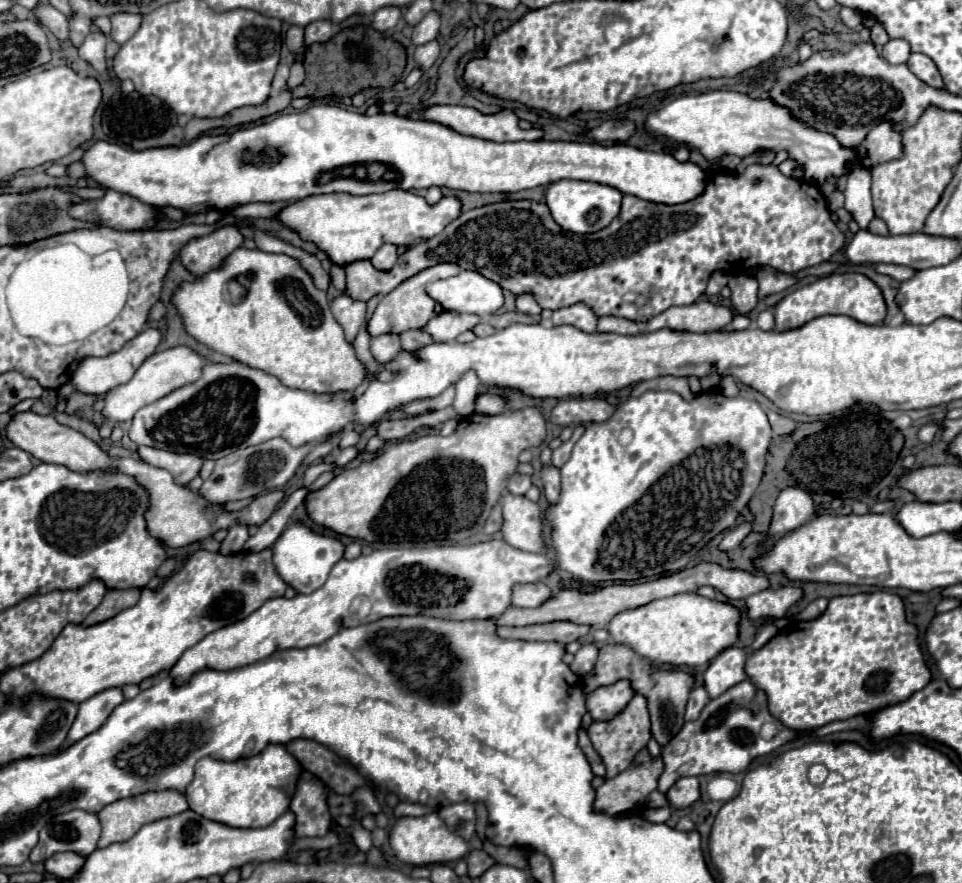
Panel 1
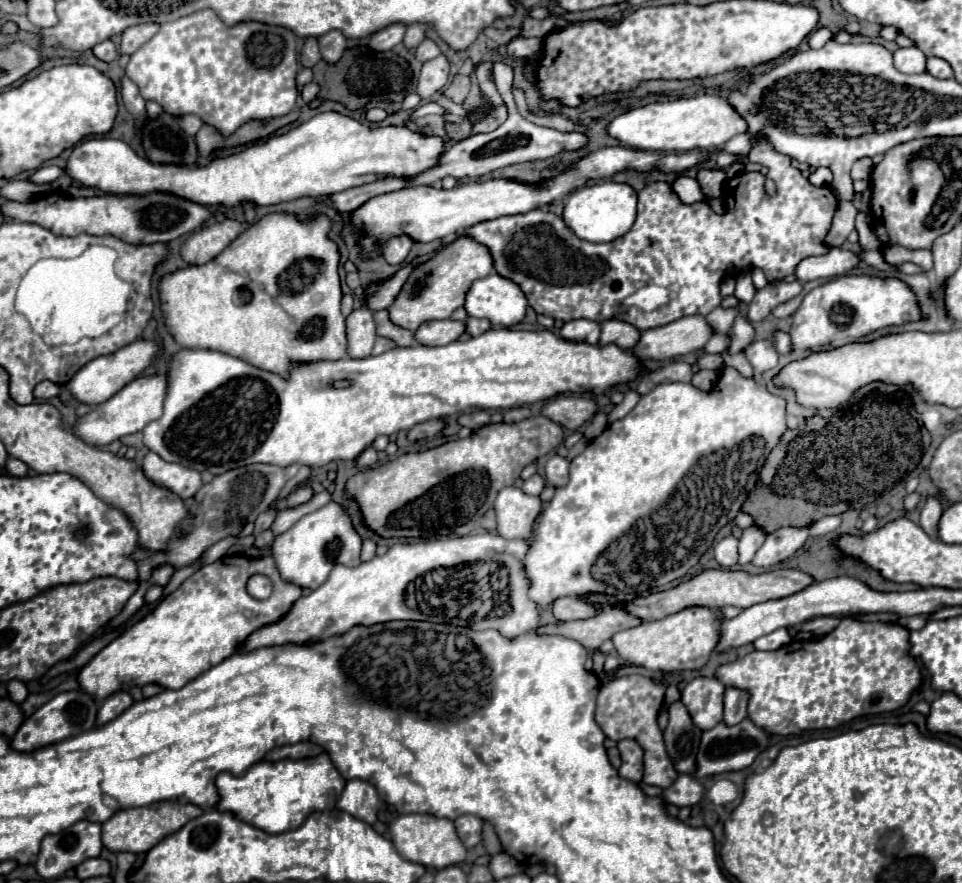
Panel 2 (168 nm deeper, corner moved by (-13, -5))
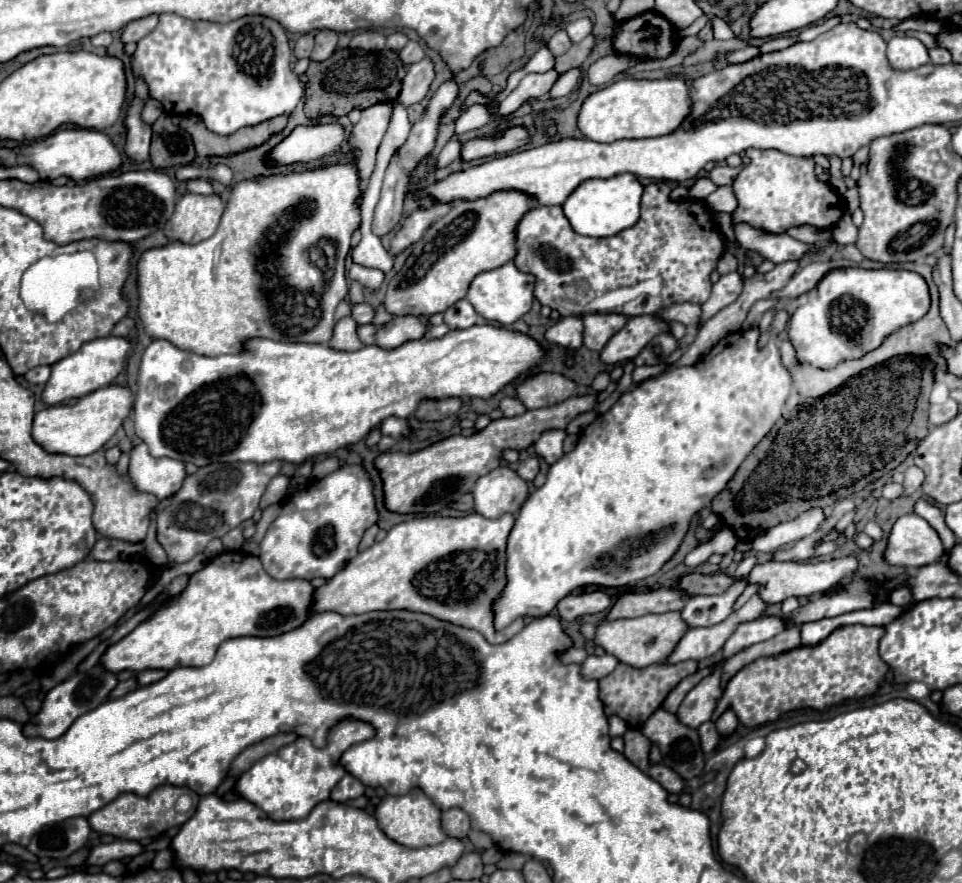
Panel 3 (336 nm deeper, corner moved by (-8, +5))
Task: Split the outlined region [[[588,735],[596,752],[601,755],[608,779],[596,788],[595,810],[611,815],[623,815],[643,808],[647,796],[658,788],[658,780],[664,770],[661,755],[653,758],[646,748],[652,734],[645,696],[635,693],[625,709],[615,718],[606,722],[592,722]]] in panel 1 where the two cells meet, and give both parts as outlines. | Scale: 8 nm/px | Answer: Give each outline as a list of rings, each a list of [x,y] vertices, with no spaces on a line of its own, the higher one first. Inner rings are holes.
[[[635,693],[625,709],[619,712],[615,718],[606,722],[592,722],[588,735],[596,752],[601,755],[607,779],[626,771],[631,767],[634,757],[642,751],[642,748],[647,747],[647,743],[652,737],[648,701],[645,696]]]
[[[642,748],[642,751],[634,757],[631,767],[609,778],[602,786],[596,788],[595,810],[611,815],[623,815],[623,813],[643,808],[647,796],[658,788],[658,780],[663,770],[664,762],[661,755],[653,758],[647,748]]]

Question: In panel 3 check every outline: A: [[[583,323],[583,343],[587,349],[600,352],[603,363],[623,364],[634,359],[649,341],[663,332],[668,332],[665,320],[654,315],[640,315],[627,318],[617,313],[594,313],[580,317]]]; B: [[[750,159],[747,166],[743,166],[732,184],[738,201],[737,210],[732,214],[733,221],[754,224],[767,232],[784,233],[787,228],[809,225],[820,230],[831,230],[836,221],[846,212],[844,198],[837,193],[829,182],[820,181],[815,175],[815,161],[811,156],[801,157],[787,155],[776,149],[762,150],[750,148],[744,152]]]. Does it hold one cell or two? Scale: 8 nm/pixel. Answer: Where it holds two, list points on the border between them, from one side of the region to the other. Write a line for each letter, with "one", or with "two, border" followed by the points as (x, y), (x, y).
A: two, border (628, 318), (623, 326), (607, 340), (599, 351)
B: one

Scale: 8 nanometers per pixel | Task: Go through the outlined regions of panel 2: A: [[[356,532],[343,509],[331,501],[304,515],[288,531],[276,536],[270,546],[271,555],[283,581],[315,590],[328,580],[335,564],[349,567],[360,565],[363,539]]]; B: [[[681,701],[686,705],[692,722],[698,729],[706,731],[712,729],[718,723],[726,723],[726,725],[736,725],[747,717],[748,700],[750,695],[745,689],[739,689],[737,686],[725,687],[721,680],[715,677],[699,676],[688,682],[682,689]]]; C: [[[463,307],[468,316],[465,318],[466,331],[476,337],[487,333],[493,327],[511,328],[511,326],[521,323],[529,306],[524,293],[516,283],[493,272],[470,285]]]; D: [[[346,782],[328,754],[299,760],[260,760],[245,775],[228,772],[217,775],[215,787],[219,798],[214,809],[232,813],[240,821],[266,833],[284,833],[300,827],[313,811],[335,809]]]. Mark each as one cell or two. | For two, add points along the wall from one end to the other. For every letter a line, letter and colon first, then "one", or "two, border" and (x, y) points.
A: one
B: two, border (725, 687), (722, 695), (723, 721)
C: two, border (468, 317), (485, 318), (494, 326)
D: one

